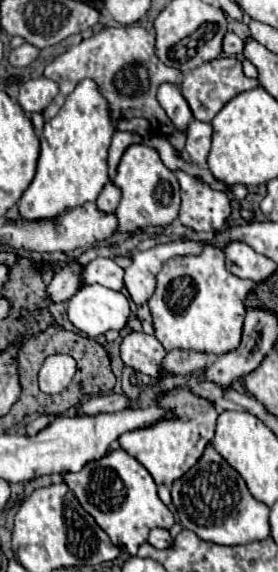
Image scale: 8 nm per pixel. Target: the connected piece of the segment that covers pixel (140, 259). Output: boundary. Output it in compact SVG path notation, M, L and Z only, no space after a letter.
M174 241L166 245L156 245L148 251L136 251L130 255L130 267L124 273L124 285L130 293L130 299L136 303L136 307L146 305L156 289L156 275L162 269L162 265L182 253L200 253L204 243L194 241Z

